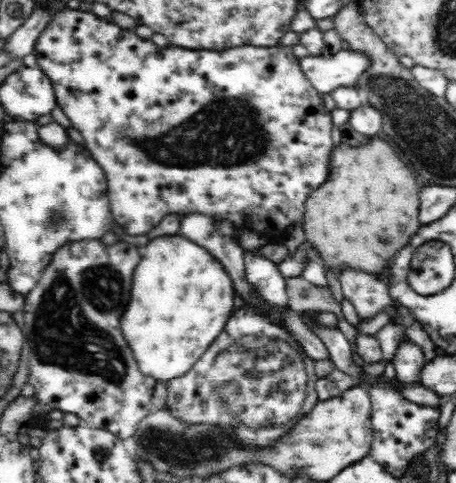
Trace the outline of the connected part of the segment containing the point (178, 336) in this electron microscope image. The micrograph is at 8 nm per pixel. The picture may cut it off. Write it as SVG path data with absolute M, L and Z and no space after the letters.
M180 235L147 243L133 273L129 306L121 317L138 368L157 382L185 375L223 331L235 309L235 296L233 281L207 249Z

